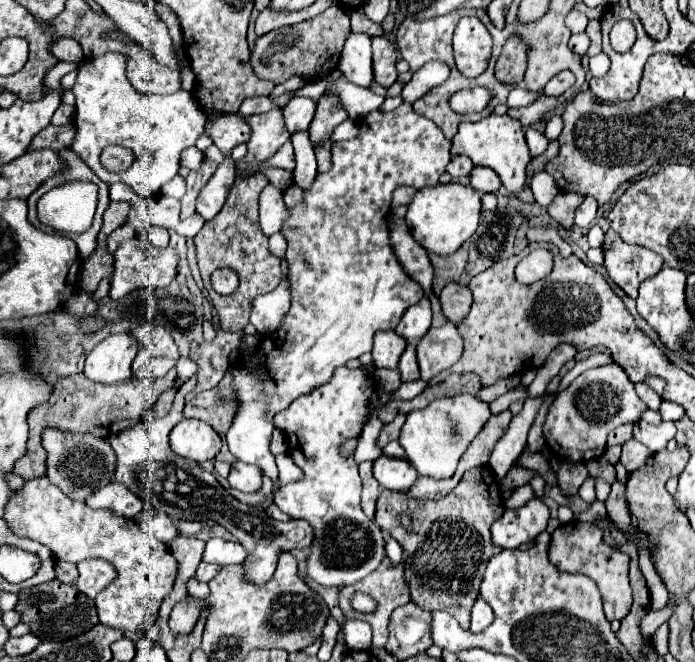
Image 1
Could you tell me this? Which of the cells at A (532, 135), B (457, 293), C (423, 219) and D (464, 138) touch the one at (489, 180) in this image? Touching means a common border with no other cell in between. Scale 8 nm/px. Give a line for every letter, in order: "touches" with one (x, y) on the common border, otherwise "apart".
A: apart
B: apart
C: touches (475, 189)
D: touches (493, 170)

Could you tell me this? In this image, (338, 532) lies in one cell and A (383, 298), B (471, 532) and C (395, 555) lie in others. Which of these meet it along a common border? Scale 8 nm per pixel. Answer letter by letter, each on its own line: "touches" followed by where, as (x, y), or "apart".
A: touches (303, 394)
B: touches (378, 524)
C: touches (384, 545)

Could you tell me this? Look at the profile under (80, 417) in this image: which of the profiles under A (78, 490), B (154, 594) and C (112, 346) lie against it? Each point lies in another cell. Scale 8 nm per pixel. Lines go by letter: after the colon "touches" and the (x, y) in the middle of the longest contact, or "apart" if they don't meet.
A: touches (67, 432)
B: touches (35, 477)
C: touches (104, 383)

